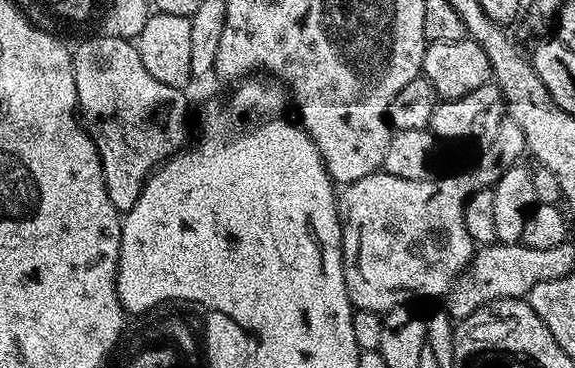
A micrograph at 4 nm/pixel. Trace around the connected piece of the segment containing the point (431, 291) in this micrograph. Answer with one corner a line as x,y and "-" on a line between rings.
508,120
502,121
493,137
484,143
481,152
473,166
457,170
454,174
445,174
442,178
434,176
423,180
403,180
403,176
378,172
340,187
337,215
341,217
343,276
349,301
356,309
388,312
397,306
413,304
416,298
440,299
448,295
475,253
475,243
465,223
465,205
475,192
490,189
503,176
503,172
522,161
521,154
526,153
523,128

